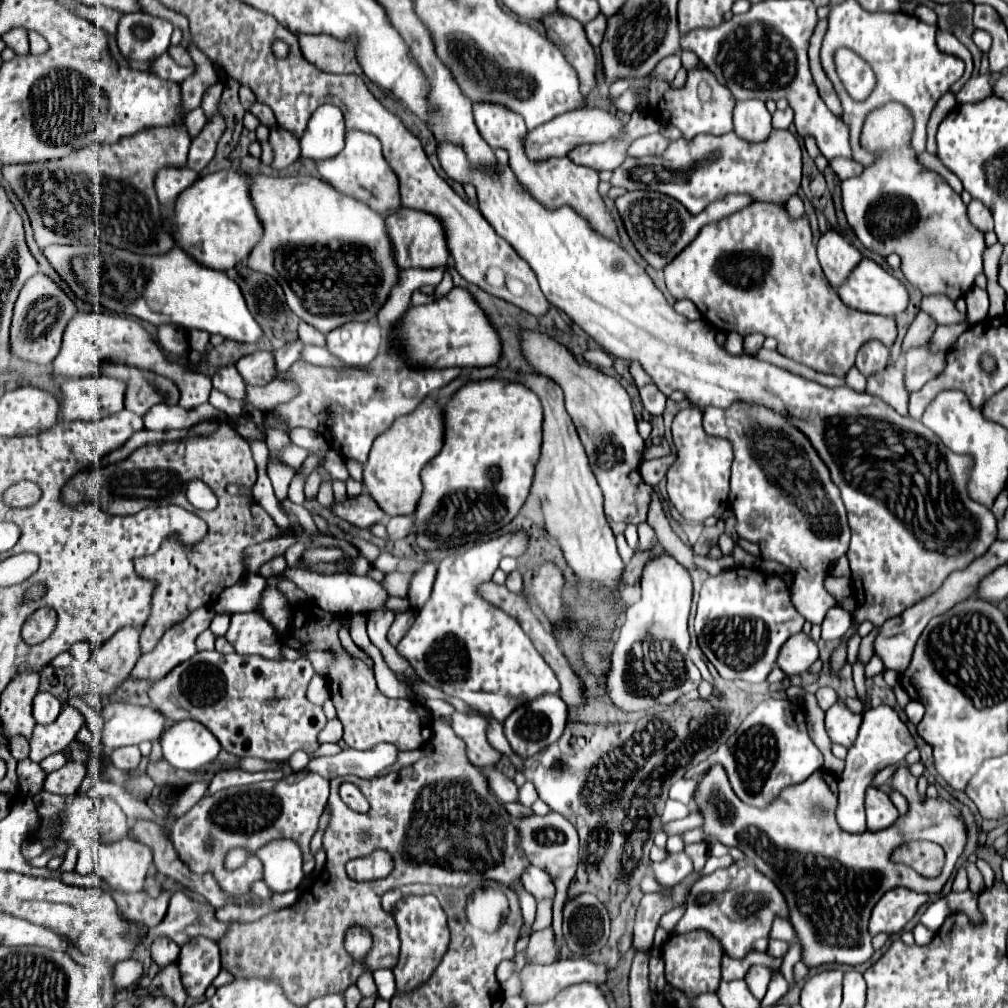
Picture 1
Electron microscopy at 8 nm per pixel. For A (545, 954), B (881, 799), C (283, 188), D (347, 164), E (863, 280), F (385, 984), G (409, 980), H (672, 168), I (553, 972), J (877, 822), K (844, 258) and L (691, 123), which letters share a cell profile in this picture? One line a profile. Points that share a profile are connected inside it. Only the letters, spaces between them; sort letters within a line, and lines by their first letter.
A
B J
C
D
E
F
G
H
I
K
L

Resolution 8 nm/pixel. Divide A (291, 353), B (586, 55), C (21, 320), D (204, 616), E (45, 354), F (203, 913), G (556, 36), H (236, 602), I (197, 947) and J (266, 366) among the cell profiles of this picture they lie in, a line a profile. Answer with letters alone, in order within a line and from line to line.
A
B G
C E
D
F
H
I
J

